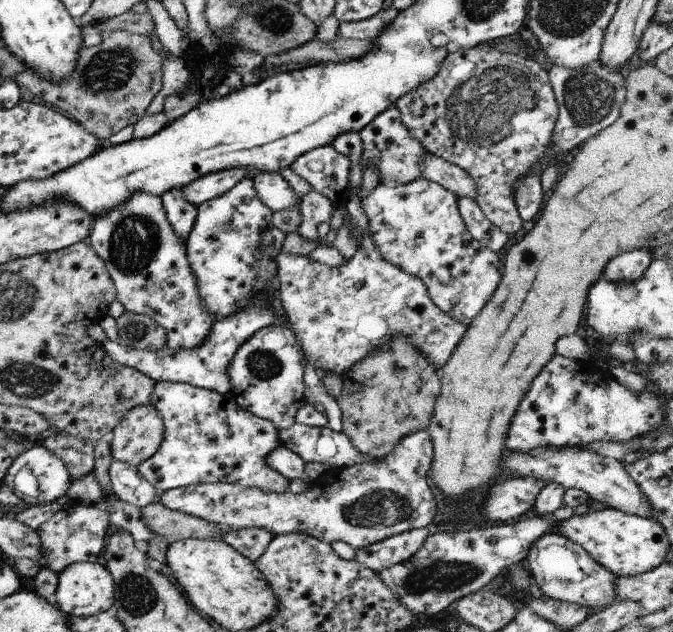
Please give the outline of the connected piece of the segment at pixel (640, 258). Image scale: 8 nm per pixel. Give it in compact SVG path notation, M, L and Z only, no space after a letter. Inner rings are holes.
M650 249L622 253L610 260L601 278L609 283L635 283L645 275L646 269L653 263L651 254Z

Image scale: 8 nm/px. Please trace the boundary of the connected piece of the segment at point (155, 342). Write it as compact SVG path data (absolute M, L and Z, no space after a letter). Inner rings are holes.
M124 311L117 319L120 343L141 351L157 351L167 346L167 332L149 316Z

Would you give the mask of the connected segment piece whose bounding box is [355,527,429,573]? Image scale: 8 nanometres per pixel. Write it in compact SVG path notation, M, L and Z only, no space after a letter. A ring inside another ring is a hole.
M428 528L412 529L359 548L355 559L375 573L411 560L428 538Z

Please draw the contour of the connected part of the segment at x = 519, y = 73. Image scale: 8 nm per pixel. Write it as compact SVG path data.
M475 46L468 50L457 50L446 56L441 62L438 74L433 76L432 80L422 83L417 89L398 99L396 107L401 112L401 121L406 125L406 128L409 128L410 134L422 143L422 146L428 153L432 153L452 164L458 165L474 179L475 185L477 186L475 201L493 225L496 225L503 233L508 233L509 235L522 228L523 220L520 218L514 202L513 184L518 179L521 179L529 171L529 168L539 161L539 158L543 154L546 154L559 115L558 103L556 102L555 94L550 84L549 71L542 68L534 56L523 57L520 54L516 54L516 52L508 52L508 50L499 51L496 48L489 48L487 46Z

